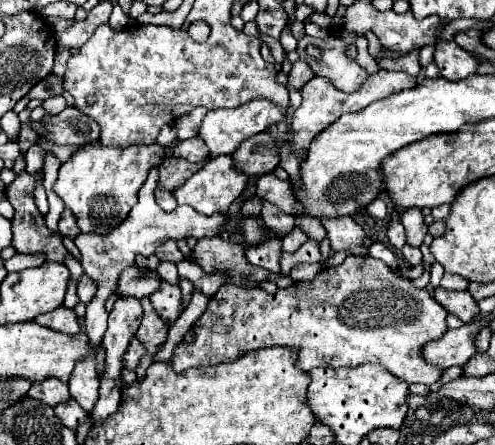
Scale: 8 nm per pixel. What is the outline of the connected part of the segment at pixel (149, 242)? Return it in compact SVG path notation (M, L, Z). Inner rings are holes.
M158 168L150 170L150 176L146 180L146 184L142 186L140 194L138 194L138 204L132 208L132 212L126 216L126 220L112 228L108 234L100 236L100 234L78 234L74 244L80 250L80 264L82 270L96 280L98 284L98 294L96 300L92 300L86 308L86 316L84 316L84 324L86 324L86 336L90 338L92 344L98 344L106 332L106 318L108 312L104 310L104 302L106 298L112 294L112 288L116 288L116 276L120 276L120 272L126 266L132 266L136 260L136 254L142 256L152 256L156 246L166 242L166 240L180 240L186 236L194 236L194 238L204 238L204 236L216 236L220 224L224 222L224 214L216 214L216 216L204 216L198 214L196 210L192 210L191 206L180 205L172 212L164 212L156 200L154 200L154 184L158 178Z

